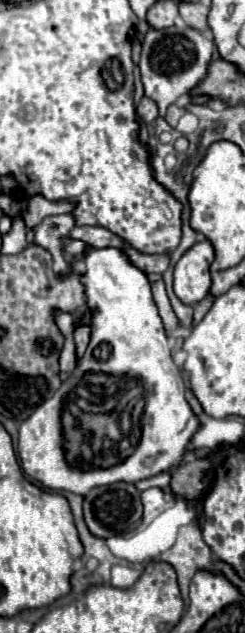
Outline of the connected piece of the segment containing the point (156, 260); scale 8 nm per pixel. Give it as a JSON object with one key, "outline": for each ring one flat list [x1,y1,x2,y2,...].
{"outline":[[122,247,120,253,124,257,130,257,132,265,138,265,138,269,142,269,146,275,162,275,166,271,166,265,170,265,170,255,162,253,162,255,150,255,150,253,142,253,138,249,132,247]]}

